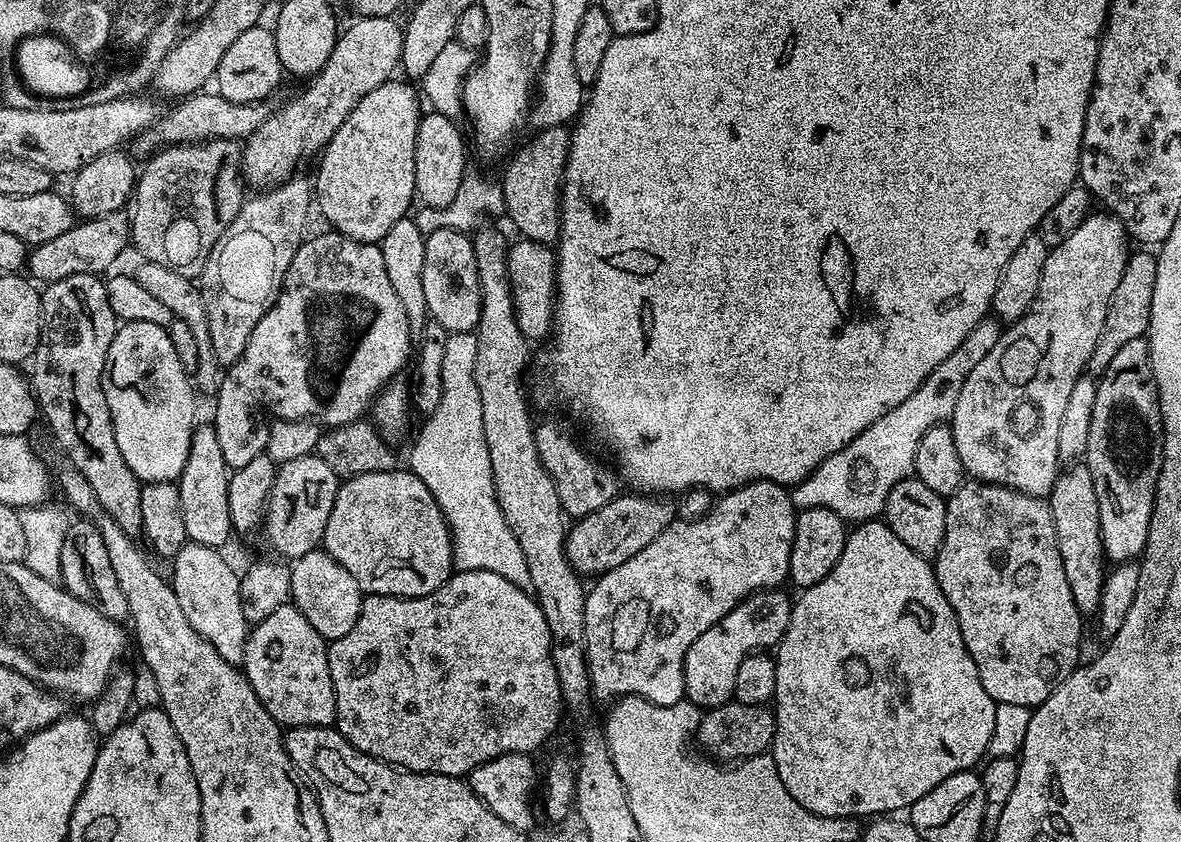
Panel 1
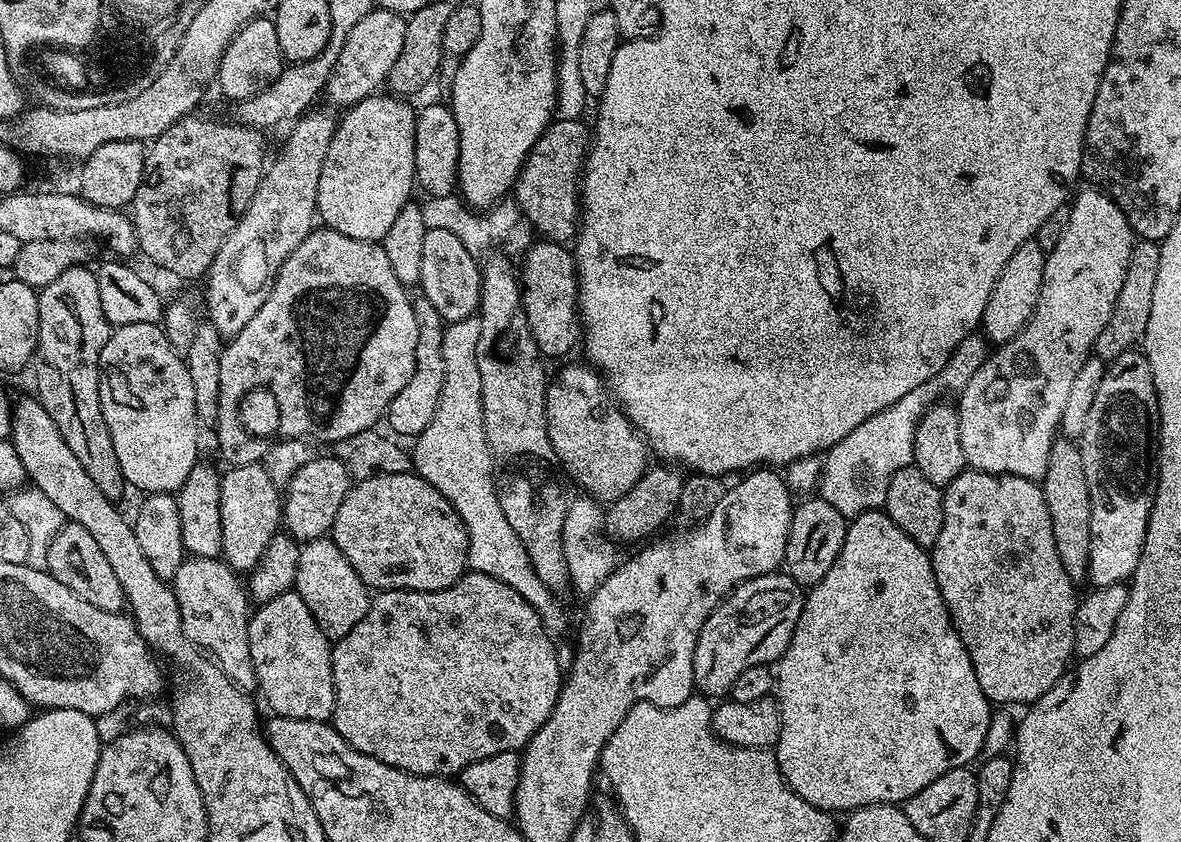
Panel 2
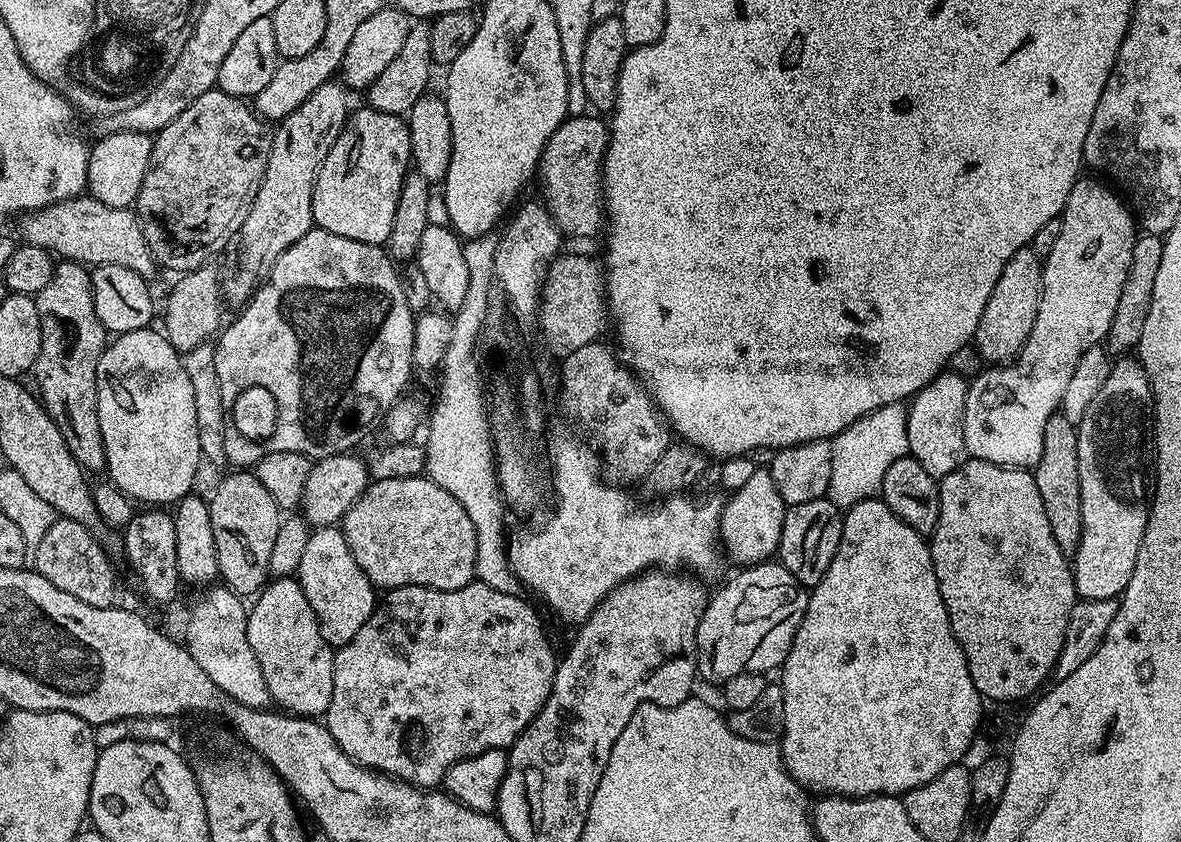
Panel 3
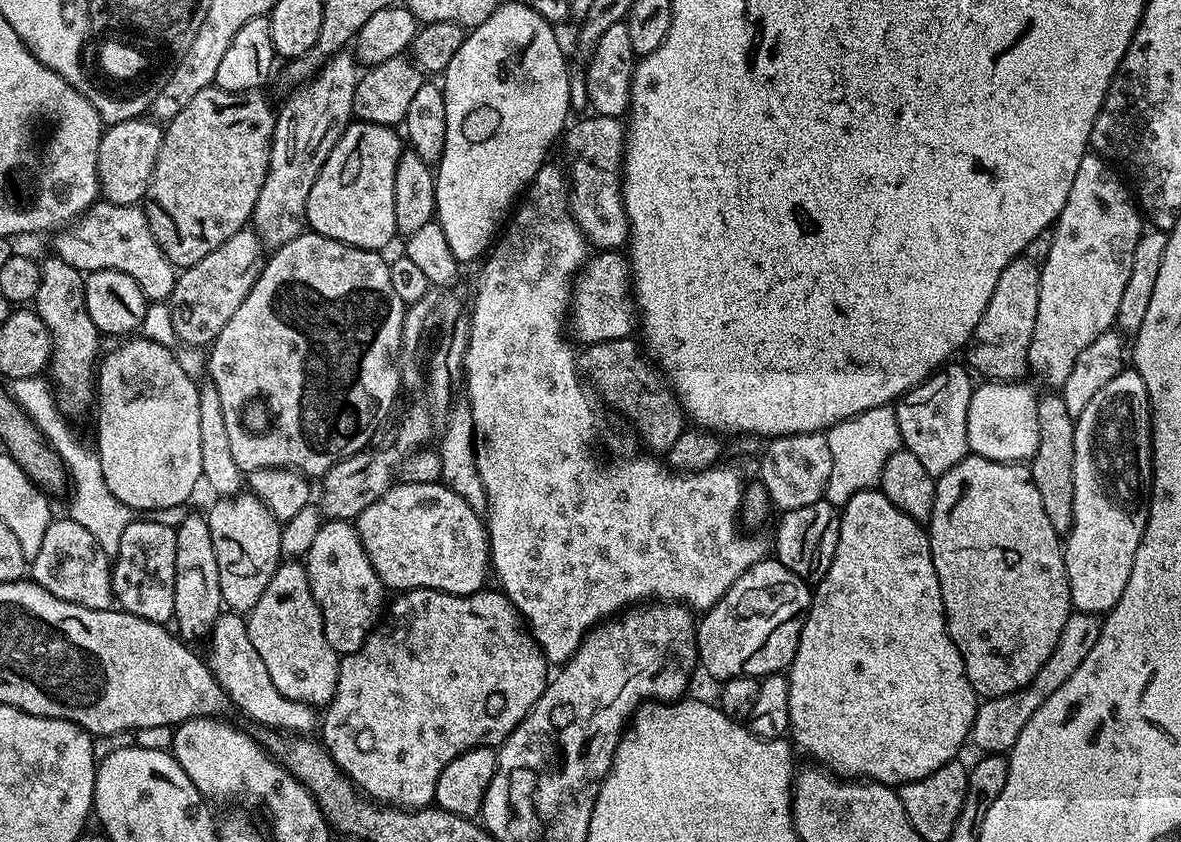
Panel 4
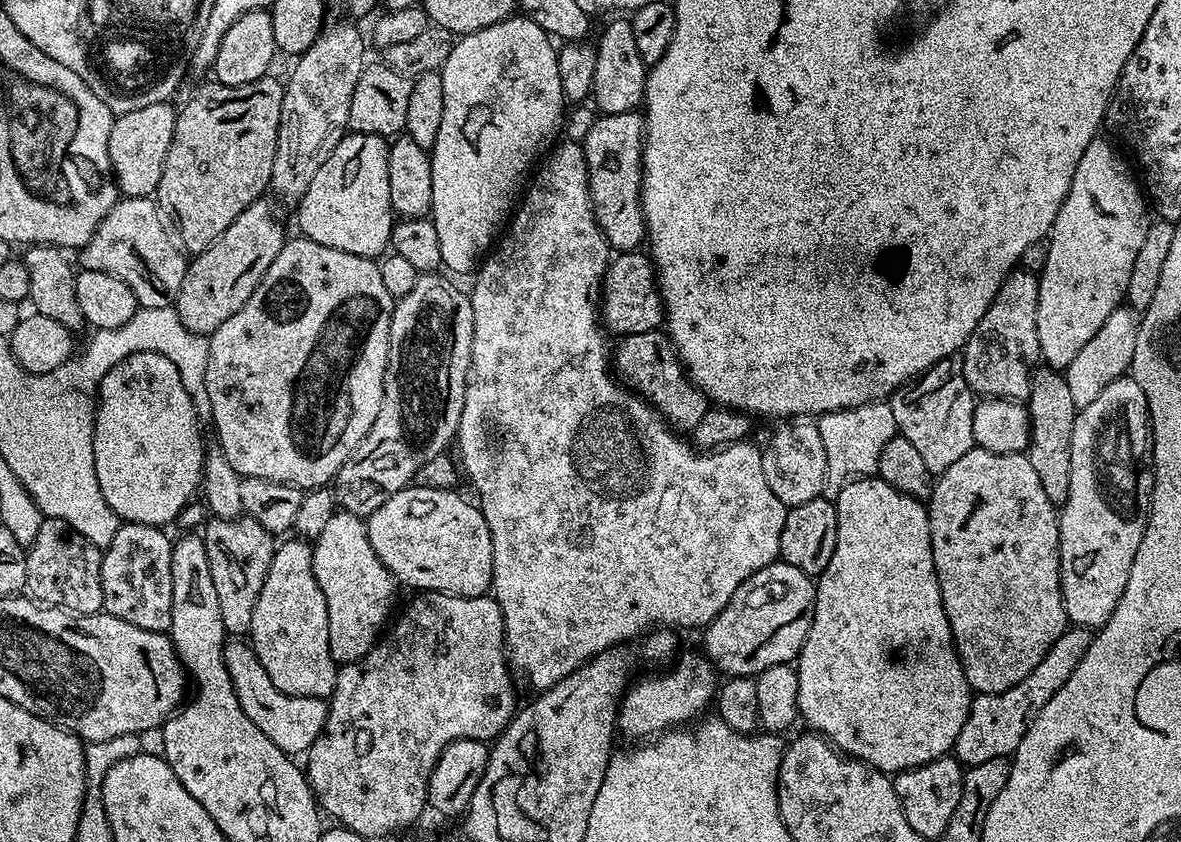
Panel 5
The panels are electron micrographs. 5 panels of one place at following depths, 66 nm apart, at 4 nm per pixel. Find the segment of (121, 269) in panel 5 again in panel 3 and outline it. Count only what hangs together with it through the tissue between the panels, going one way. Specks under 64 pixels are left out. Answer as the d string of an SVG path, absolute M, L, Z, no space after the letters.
M81 194L72 200L40 207L36 212L25 212L18 223L18 236L23 243L44 248L64 260L74 260L85 266L126 266L126 270L134 270L134 274L145 278L152 278L158 272L158 265L142 234L140 217L131 207L115 208L98 202L90 194Z

